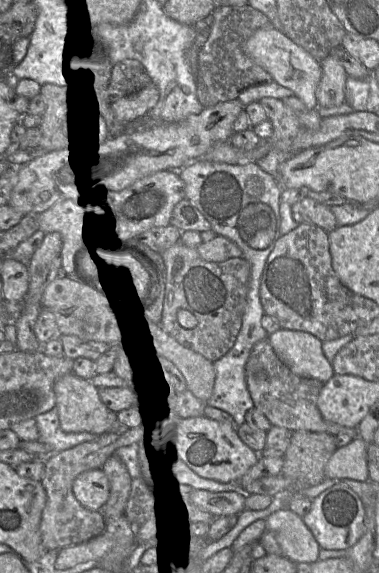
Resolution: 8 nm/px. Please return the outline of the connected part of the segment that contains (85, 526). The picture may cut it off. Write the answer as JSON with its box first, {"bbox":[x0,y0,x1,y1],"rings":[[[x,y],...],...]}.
{"bbox":[40,432,133,550],"rings":[[[106,432],[97,435],[93,441],[83,442],[70,449],[54,453],[45,461],[45,473],[41,483],[47,500],[42,512],[40,532],[42,544],[47,550],[84,543],[105,531],[105,520],[101,512],[88,509],[80,504],[73,493],[73,482],[85,471],[101,469],[106,460],[122,446],[133,446],[133,433]]]}

